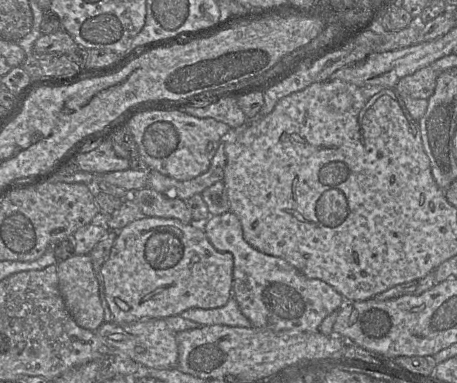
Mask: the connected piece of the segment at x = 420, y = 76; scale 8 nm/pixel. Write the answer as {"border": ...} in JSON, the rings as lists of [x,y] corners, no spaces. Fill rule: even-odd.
{"border":[[[432,66],[421,68],[400,79],[396,85],[396,90],[402,98],[411,97],[428,100],[434,93],[438,73]]]}

